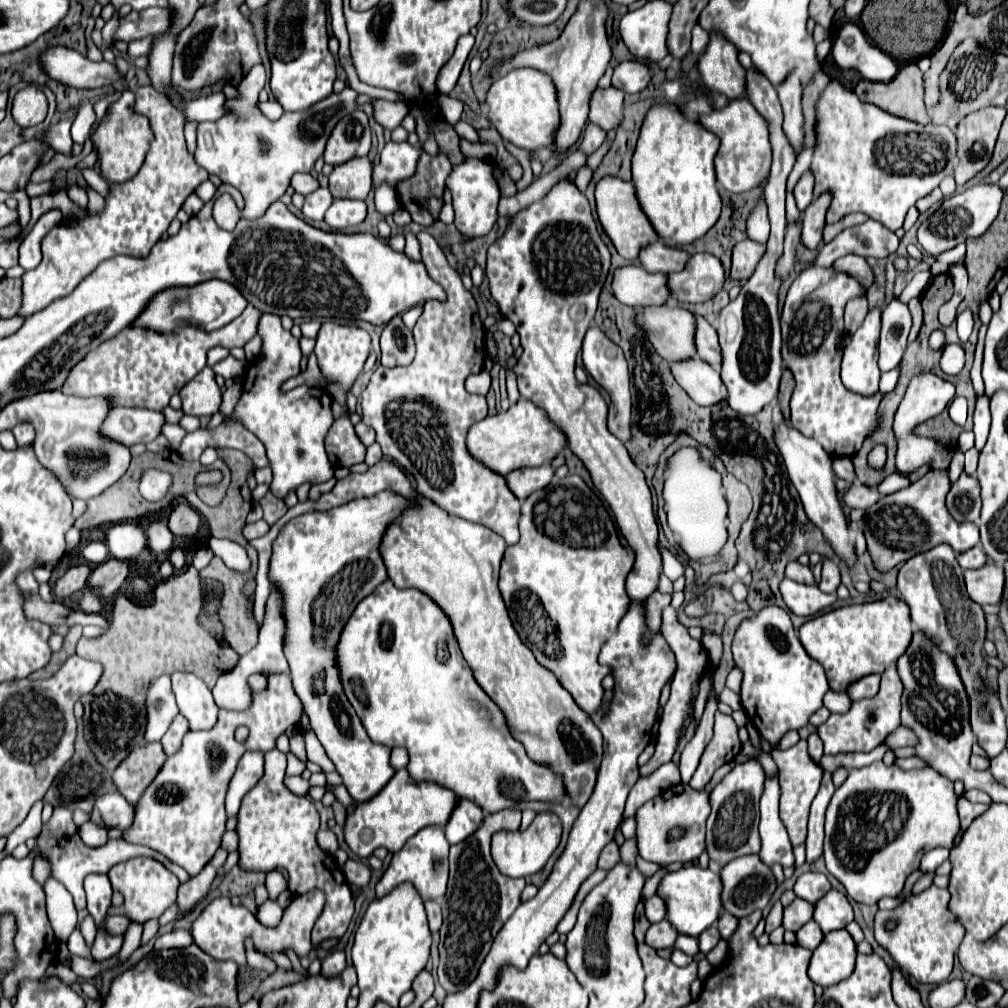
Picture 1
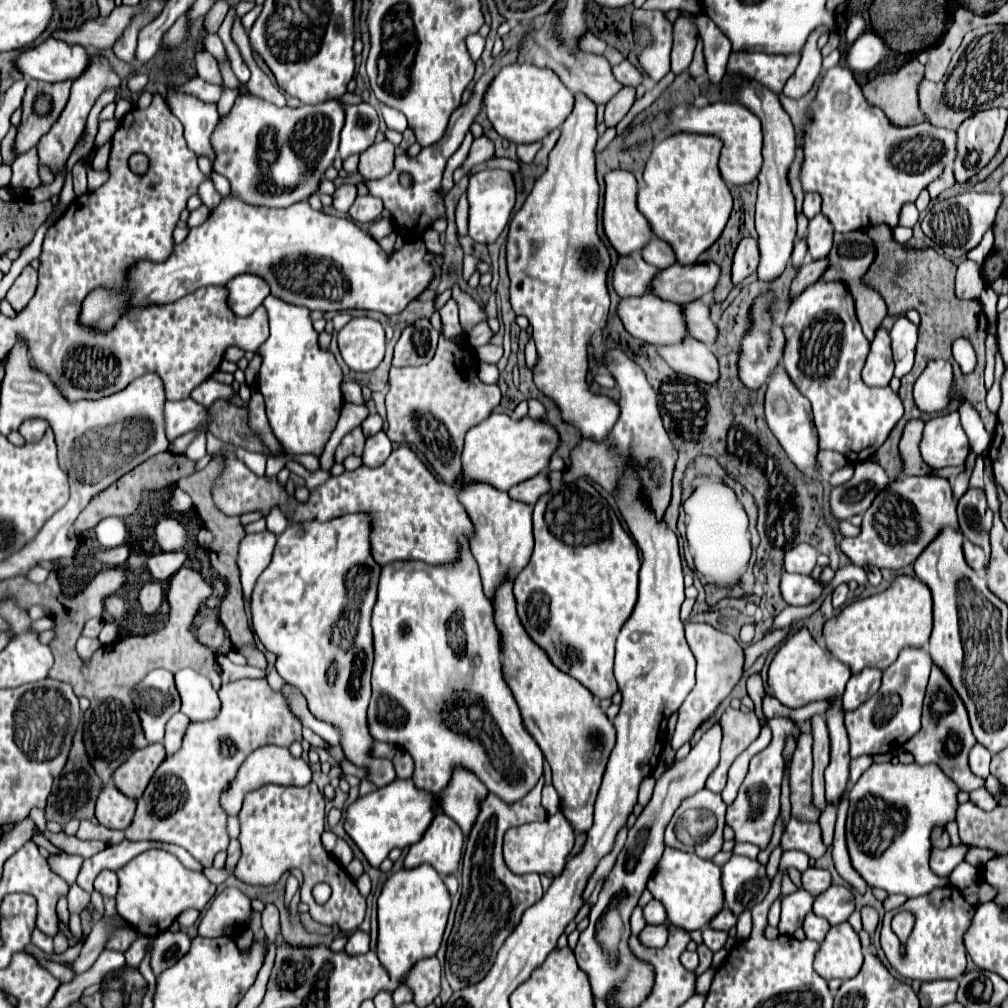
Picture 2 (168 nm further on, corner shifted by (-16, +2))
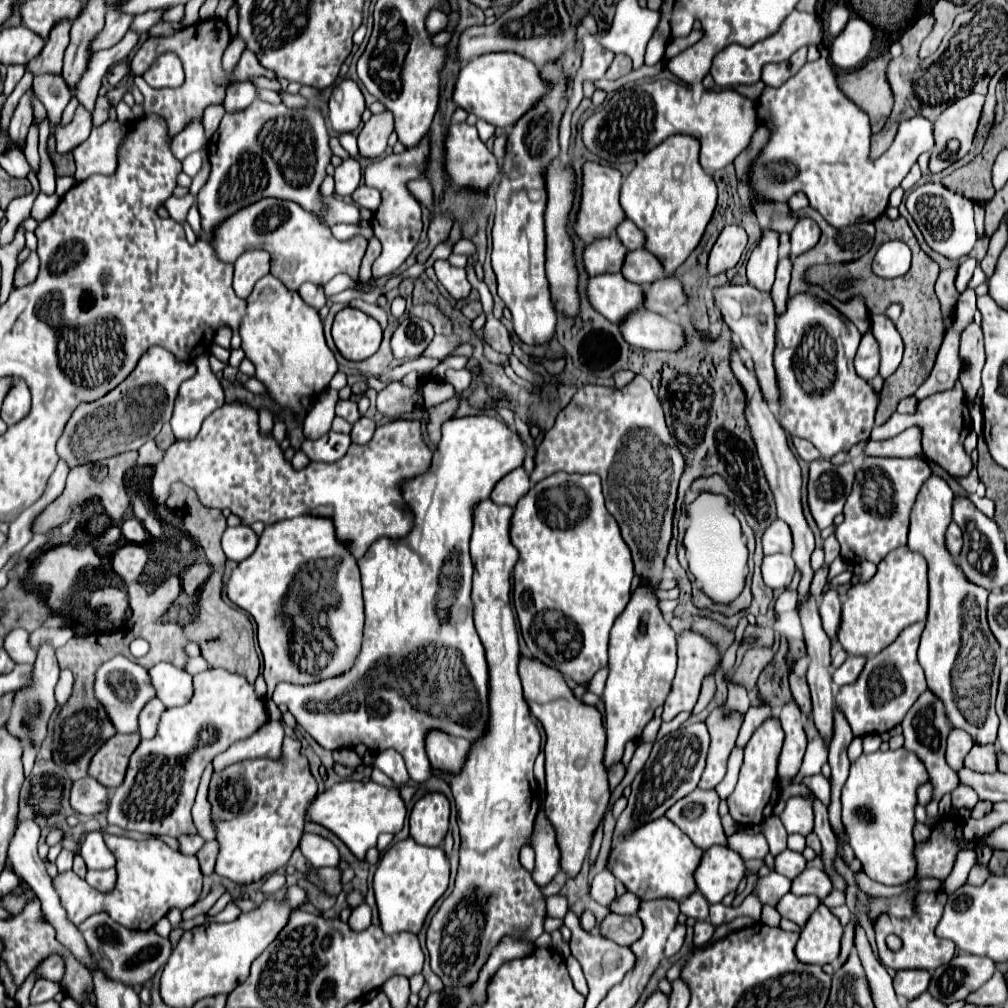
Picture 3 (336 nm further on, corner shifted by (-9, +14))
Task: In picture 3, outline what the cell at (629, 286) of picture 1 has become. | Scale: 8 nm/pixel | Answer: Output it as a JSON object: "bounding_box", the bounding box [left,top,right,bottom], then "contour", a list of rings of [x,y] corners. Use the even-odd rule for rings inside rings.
{"bounding_box":[583,236,627,276],"contour":[[[609,236],[605,240],[597,240],[593,244],[587,244],[583,252],[585,268],[591,276],[599,276],[605,272],[621,272],[625,264],[627,248],[617,240],[617,236]]]}

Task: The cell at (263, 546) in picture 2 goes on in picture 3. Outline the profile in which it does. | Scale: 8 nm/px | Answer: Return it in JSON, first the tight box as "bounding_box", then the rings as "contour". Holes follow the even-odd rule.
{"bounding_box":[223,524,259,564],"contour":[[[241,524],[235,528],[227,528],[223,534],[223,552],[227,554],[227,560],[239,564],[253,554],[253,550],[257,548],[257,540],[259,536],[249,526]]]}

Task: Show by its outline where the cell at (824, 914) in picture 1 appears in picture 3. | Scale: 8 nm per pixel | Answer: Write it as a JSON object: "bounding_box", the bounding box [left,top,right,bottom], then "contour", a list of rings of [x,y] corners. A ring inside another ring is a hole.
{"bounding_box":[791,868,833,902],"contour":[[[807,868],[805,872],[801,872],[801,876],[797,876],[793,880],[793,888],[791,892],[795,896],[817,896],[821,902],[833,892],[833,884],[831,884],[831,878],[823,872],[823,870],[817,870],[817,868]]]}

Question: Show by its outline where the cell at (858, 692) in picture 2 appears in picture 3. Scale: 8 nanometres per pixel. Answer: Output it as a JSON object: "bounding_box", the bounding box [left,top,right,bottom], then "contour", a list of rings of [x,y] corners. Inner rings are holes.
{"bounding_box":[833,656,865,686],"contour":[[[849,656],[843,666],[839,666],[835,672],[833,672],[833,682],[837,686],[845,686],[845,684],[853,684],[857,680],[857,676],[861,674],[865,666],[865,656]]]}

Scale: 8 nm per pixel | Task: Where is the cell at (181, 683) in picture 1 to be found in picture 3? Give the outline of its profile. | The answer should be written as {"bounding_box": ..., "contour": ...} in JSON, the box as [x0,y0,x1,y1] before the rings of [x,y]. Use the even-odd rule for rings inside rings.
{"bounding_box":[149,662,193,706],"contour":[[[159,662],[149,670],[157,698],[167,706],[183,706],[193,698],[193,676],[169,662]]]}

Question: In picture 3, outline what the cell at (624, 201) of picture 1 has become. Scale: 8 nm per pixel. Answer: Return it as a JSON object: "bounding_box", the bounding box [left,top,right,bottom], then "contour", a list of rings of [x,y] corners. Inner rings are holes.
{"bounding_box":[575,162,627,242],"contour":[[[585,162],[583,166],[583,194],[581,194],[581,210],[577,216],[575,232],[585,242],[595,242],[605,236],[615,234],[617,226],[627,218],[623,208],[619,206],[619,190],[621,190],[621,172],[613,166],[603,166],[599,162]]]}

